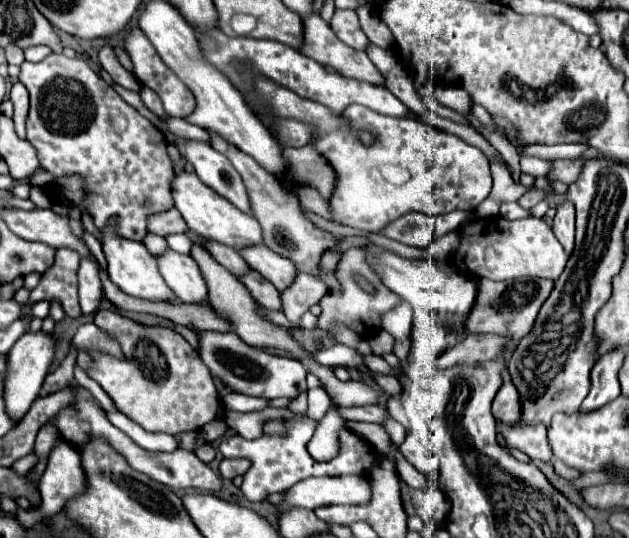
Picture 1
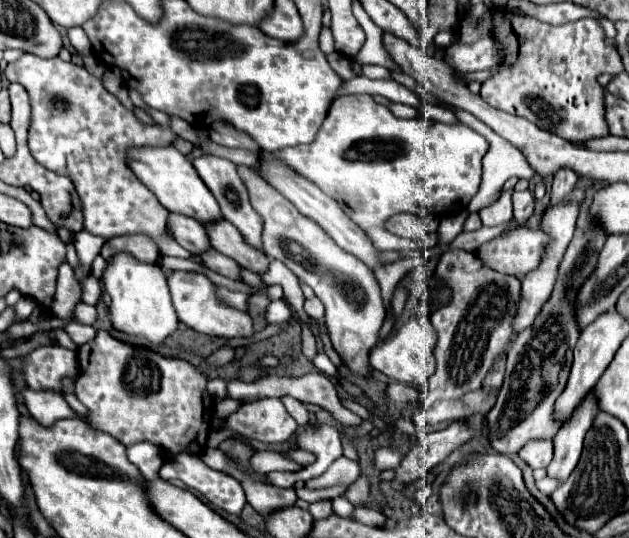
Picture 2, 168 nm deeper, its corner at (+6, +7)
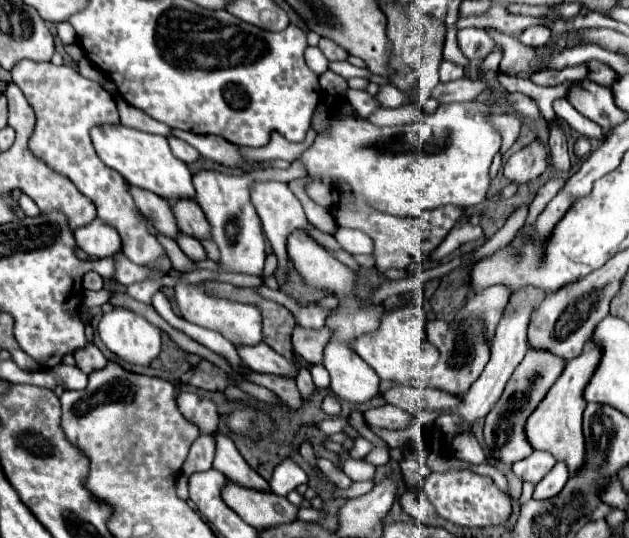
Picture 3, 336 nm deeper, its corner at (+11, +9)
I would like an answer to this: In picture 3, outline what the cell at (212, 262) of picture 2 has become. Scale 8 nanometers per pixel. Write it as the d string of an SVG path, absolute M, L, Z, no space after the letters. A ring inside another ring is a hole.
M180 232L180 234L176 236L176 244L178 244L180 250L182 250L190 260L194 260L194 262L206 258L206 256L204 256L204 248L198 244L198 240L192 238L192 236L188 236L188 234L184 234L184 232Z

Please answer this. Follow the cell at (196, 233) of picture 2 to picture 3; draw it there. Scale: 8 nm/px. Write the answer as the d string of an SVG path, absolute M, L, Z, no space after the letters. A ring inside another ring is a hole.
M128 184L128 190L130 190L130 194L132 194L132 198L134 198L136 206L138 206L138 210L140 210L162 234L174 238L174 236L180 232L180 230L176 228L176 220L174 220L174 216L172 216L172 208L170 208L170 204L168 204L164 198L156 196L154 192L146 192L146 190L142 190L142 188L136 188L136 186L132 186L132 184Z

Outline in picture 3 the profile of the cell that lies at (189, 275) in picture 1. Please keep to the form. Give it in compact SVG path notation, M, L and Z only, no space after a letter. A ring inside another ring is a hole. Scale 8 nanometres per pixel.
M264 342L254 348L238 348L238 354L248 364L248 368L252 368L254 372L274 374L274 376L284 376L284 378L298 376L298 366L292 360L286 360L284 356L274 352Z

